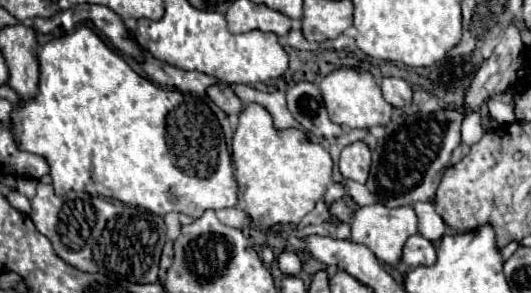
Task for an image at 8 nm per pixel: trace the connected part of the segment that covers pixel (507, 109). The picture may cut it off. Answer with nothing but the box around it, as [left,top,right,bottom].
[489,99,515,123]

